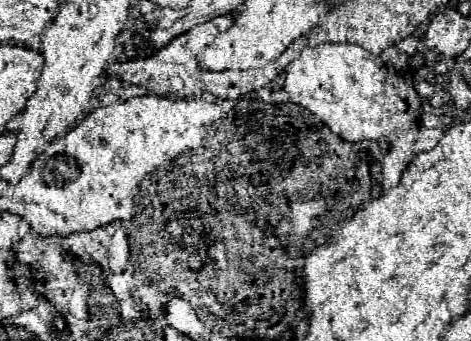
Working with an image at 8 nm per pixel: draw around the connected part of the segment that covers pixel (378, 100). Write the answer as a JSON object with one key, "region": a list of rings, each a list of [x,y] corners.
{"region":[[[320,44],[320,46],[314,46],[314,48],[304,48],[302,52],[300,52],[300,56],[292,62],[292,64],[288,64],[286,66],[286,82],[284,82],[284,90],[286,90],[286,94],[290,96],[290,100],[292,102],[296,102],[296,104],[300,104],[300,106],[304,106],[304,108],[308,108],[314,116],[318,116],[324,124],[328,124],[330,126],[330,130],[334,132],[334,134],[338,134],[342,140],[348,140],[348,142],[360,142],[360,140],[378,140],[378,138],[388,138],[388,152],[384,154],[384,158],[382,158],[382,184],[384,184],[384,188],[390,188],[390,186],[396,186],[398,184],[398,180],[400,180],[400,176],[402,176],[402,170],[404,170],[404,166],[418,154],[418,152],[426,152],[426,150],[430,150],[432,146],[434,146],[434,136],[432,136],[432,130],[434,128],[428,128],[428,138],[426,138],[426,134],[422,132],[422,136],[424,136],[424,144],[422,142],[394,142],[394,130],[396,128],[410,128],[410,122],[418,116],[418,108],[414,106],[414,104],[406,104],[402,98],[400,98],[400,94],[398,94],[398,80],[396,80],[396,76],[392,76],[392,74],[388,74],[388,72],[384,72],[384,70],[380,70],[378,68],[378,64],[360,48],[360,46],[356,46],[356,44]]]}

